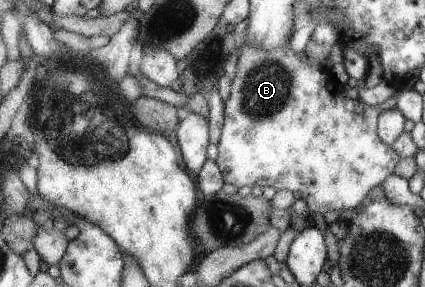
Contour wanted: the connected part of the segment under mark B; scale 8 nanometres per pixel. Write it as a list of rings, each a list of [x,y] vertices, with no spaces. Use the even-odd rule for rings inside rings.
[[[289,37],[287,40],[274,49],[262,49],[258,45],[254,45],[245,41],[242,46],[236,49],[236,64],[235,64],[235,76],[231,80],[231,88],[229,90],[229,98],[224,105],[224,117],[223,124],[220,130],[220,137],[216,142],[217,158],[215,158],[215,164],[219,169],[222,176],[222,181],[239,188],[241,186],[255,186],[261,187],[271,186],[275,190],[287,189],[291,191],[297,198],[301,198],[306,202],[306,206],[309,212],[319,212],[319,214],[325,214],[327,210],[339,210],[353,209],[359,206],[365,196],[369,194],[373,188],[383,183],[386,176],[389,176],[394,167],[399,162],[399,155],[394,151],[391,145],[384,142],[377,133],[377,120],[379,114],[388,108],[395,107],[395,94],[390,98],[381,102],[380,104],[369,106],[359,99],[353,97],[351,100],[347,100],[344,94],[341,94],[339,90],[339,84],[335,82],[335,77],[328,70],[317,70],[303,64],[299,60],[299,56],[293,52],[289,45]]]

